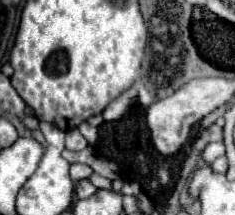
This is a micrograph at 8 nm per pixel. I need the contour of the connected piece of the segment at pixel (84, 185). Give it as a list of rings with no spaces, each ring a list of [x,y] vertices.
[[[81,179],[81,181],[75,183],[75,195],[77,195],[77,199],[85,199],[85,197],[93,195],[95,191],[97,191],[97,187],[89,179]]]

